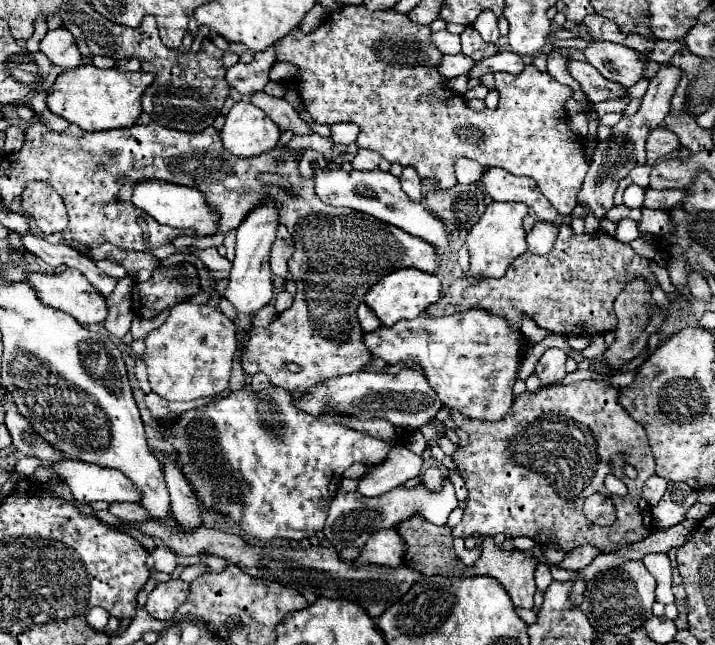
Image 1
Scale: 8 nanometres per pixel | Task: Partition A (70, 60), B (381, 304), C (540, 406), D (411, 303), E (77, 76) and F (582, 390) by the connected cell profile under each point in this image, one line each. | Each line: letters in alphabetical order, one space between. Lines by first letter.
A
B D
C F
E

